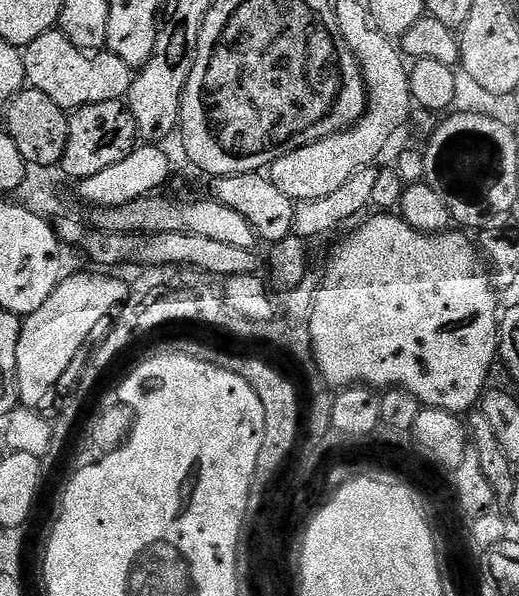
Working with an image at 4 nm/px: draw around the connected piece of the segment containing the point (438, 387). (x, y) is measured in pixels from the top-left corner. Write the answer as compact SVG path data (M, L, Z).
M383 211L378 215L379 217L371 217L367 222L364 223L360 229L355 229L335 250L331 253L331 258L328 259L327 265L323 269L324 281L321 283L319 290L316 293L315 308L311 313L311 331L312 331L312 355L314 357L313 365L314 368L319 368L319 377L322 378L327 385L331 387L348 387L348 386L370 386L376 391L386 391L388 389L404 389L409 395L413 395L418 399L420 406L426 407L428 409L440 409L441 411L449 411L456 415L467 415L472 412L480 404L481 398L488 388L489 382L487 382L487 376L491 373L491 368L497 365L497 358L499 356L499 319L501 316L501 304L495 296L497 296L497 290L494 285L491 284L491 274L485 268L485 262L476 246L471 241L459 231L444 231L441 233L422 233L417 231L413 227L409 227L409 223L405 223L403 218L398 215L392 215L390 212Z

